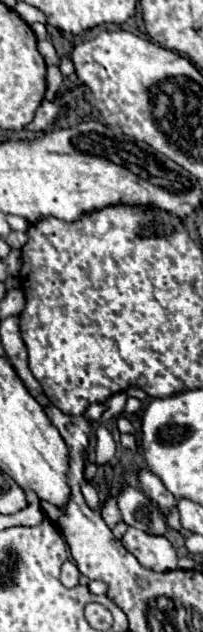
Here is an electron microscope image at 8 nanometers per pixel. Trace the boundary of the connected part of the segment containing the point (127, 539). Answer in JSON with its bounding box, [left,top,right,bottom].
[122,528,176,572]

